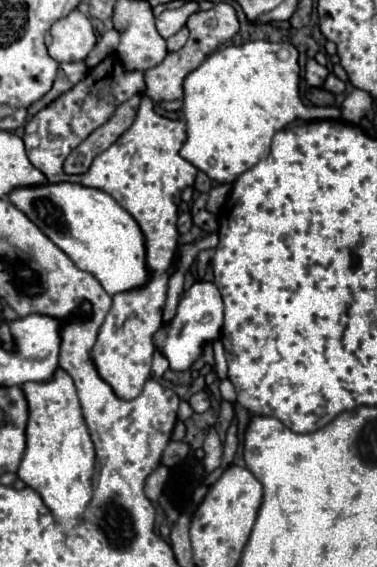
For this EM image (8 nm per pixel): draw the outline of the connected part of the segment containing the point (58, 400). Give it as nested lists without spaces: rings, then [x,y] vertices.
[[[56,369],[52,379],[44,383],[24,383],[22,391],[28,401],[28,425],[26,425],[26,453],[18,467],[18,477],[40,493],[56,521],[72,529],[90,497],[90,475],[94,471],[94,443],[84,423],[76,385],[64,369]]]

